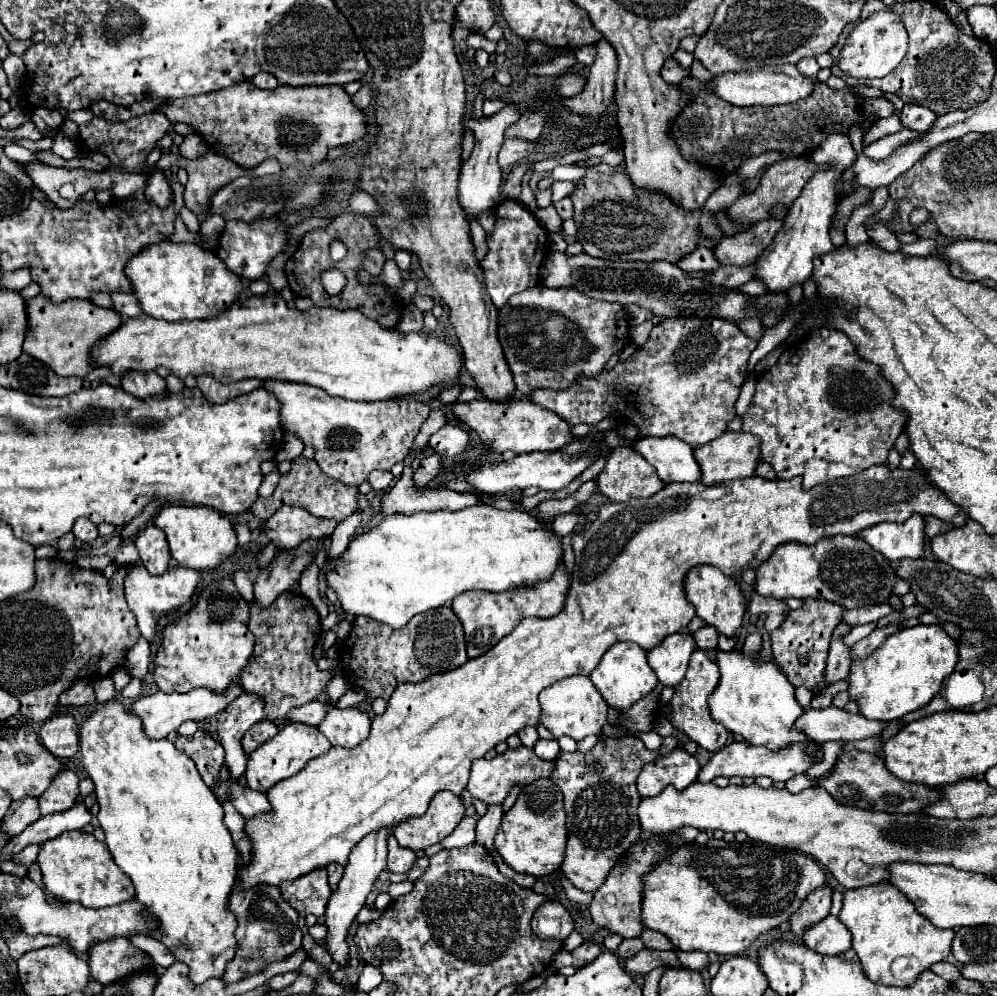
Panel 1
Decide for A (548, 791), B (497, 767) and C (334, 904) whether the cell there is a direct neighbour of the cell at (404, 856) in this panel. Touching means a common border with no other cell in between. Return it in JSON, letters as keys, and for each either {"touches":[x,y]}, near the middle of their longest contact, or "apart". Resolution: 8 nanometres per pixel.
{"A":"apart","B":"apart","C":{"touches":[387,851]}}

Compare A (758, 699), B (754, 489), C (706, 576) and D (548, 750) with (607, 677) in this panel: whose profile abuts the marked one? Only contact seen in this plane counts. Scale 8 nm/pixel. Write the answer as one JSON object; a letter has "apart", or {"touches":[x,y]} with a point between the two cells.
{"A":"apart","B":{"touches":[614,645]},"C":"apart","D":"apart"}

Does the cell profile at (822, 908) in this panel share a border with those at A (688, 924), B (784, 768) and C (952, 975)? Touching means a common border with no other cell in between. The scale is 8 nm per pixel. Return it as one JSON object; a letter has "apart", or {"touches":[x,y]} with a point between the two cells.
{"A":{"touches":[804,899]},"B":"apart","C":"apart"}

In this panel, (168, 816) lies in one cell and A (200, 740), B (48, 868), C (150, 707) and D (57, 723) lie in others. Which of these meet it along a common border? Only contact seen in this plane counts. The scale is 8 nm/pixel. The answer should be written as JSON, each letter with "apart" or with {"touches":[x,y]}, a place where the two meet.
{"A":{"touches":[194,763]},"B":{"touches":[119,868]},"C":{"touches":[142,728]},"D":{"touches":[78,738]}}

